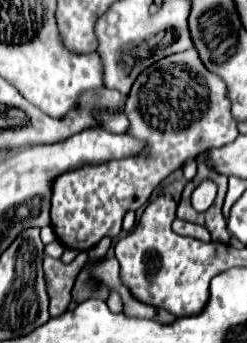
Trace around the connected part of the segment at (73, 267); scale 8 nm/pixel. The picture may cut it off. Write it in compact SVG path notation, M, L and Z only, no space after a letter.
M80 254L72 264L64 264L62 260L50 256L44 258L44 276L48 284L48 296L50 296L50 316L60 316L68 310L70 292L80 268L82 268Z

